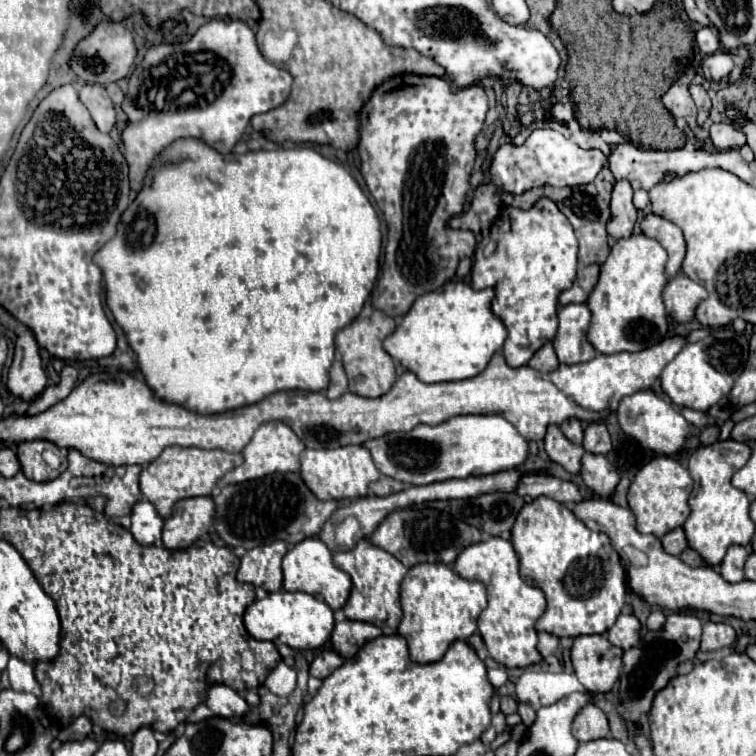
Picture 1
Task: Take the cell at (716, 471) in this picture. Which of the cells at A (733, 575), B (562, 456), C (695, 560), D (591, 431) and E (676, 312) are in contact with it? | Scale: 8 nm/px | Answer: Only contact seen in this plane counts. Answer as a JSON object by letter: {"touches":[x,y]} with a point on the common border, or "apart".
{"A":{"touches":[727,549]},"B":"apart","C":{"touches":[698,552]},"D":"apart","E":"apart"}

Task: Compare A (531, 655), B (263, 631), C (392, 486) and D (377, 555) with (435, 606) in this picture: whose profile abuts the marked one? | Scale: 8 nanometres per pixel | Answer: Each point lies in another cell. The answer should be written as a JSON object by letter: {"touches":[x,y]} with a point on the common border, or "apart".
{"A":{"touches":[485,590]},"B":"apart","C":"apart","D":{"touches":[400,601]}}

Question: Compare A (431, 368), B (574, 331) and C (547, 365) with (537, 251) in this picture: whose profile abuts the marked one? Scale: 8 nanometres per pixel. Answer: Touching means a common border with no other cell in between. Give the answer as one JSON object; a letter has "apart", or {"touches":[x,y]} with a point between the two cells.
{"A":{"touches":[491,308]},"B":{"touches":[558,324]},"C":{"touches":[537,349]}}

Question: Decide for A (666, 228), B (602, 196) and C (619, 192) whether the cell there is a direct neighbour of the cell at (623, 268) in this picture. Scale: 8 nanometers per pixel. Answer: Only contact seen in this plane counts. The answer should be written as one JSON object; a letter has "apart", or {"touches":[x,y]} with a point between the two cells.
{"A":{"touches":[661,246]},"B":{"touches":[607,255]},"C":{"touches":[625,237]}}

